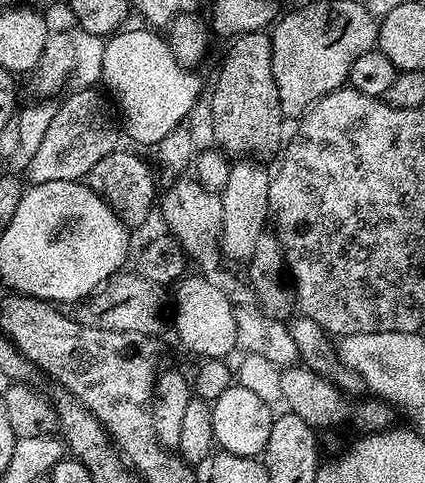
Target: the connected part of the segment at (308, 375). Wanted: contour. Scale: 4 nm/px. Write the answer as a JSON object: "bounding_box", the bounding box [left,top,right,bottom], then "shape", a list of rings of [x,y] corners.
{"bounding_box":[281,364,396,435],"shape":[[[299,364],[283,370],[281,376],[281,392],[286,409],[292,414],[301,416],[305,424],[309,424],[316,432],[331,430],[334,426],[351,425],[353,429],[359,430],[360,435],[380,434],[385,430],[392,429],[396,411],[382,398],[366,396],[360,402],[354,402],[354,397],[348,396],[340,390],[334,382],[328,378],[321,377],[317,372],[313,372],[308,366]]]}

